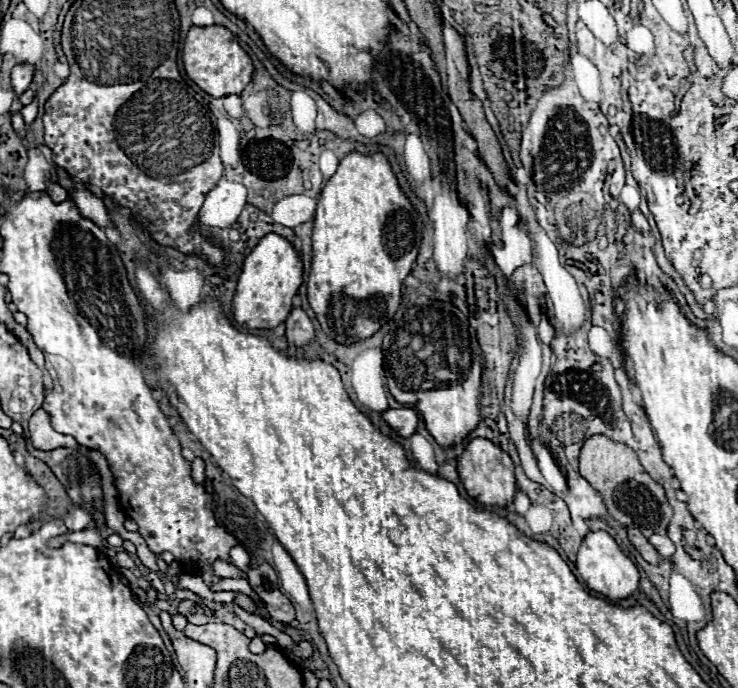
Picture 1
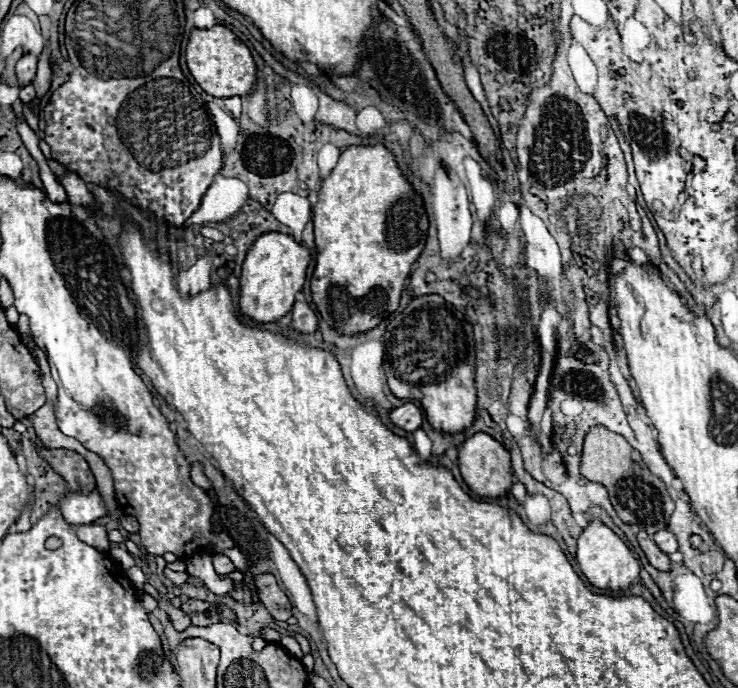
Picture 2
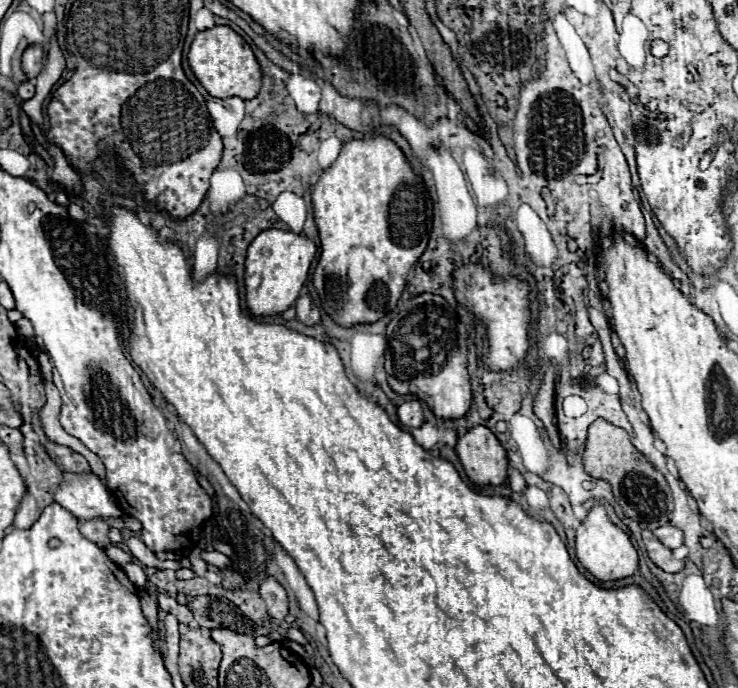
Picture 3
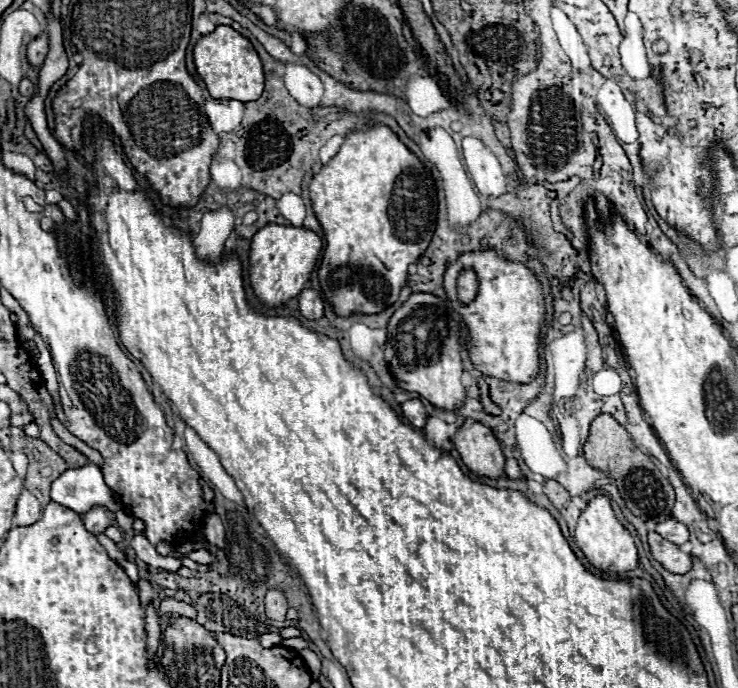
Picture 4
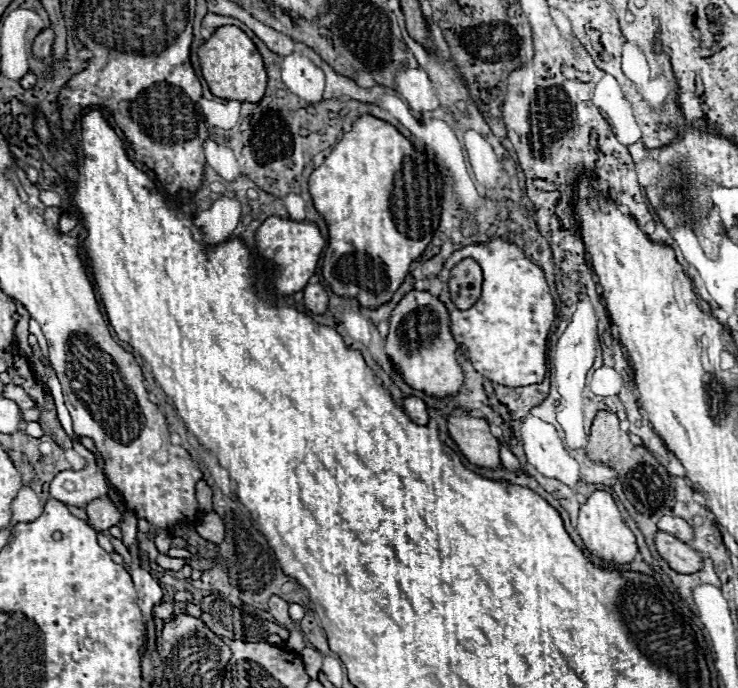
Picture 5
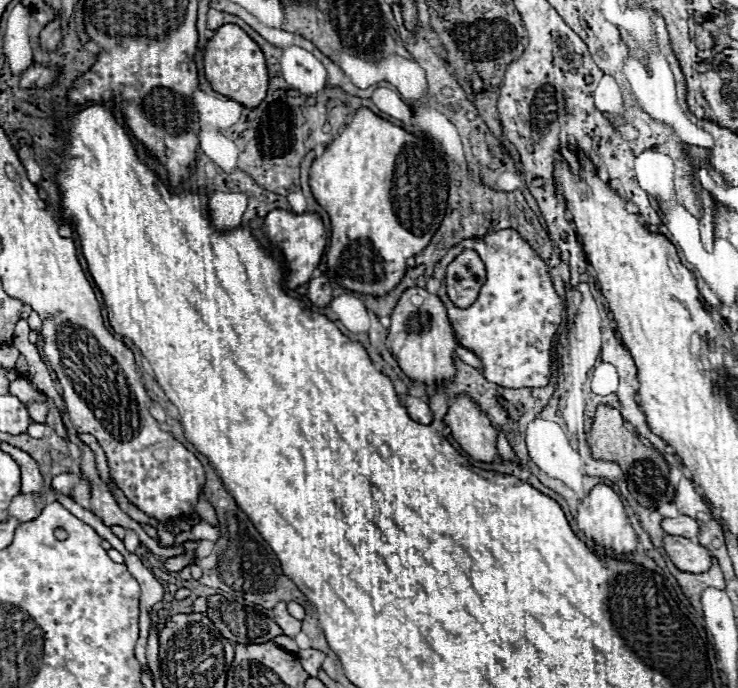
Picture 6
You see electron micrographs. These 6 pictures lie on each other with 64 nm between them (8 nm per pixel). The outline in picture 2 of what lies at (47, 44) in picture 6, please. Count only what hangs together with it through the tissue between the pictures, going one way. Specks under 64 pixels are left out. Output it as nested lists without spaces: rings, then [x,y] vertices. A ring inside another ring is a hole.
[[[24,54],[16,62],[16,76],[18,76],[20,86],[26,86],[26,84],[34,82],[34,78],[36,78],[36,64],[38,64],[38,58],[34,54]]]

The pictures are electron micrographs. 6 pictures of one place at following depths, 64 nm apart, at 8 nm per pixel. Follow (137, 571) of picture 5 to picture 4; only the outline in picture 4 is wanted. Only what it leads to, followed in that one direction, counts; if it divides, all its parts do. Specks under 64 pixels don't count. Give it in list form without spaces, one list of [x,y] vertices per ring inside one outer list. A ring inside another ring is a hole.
[[[140,578],[140,580],[136,580],[136,590],[138,590],[138,598],[140,598],[142,606],[148,606],[148,604],[158,596],[154,584],[152,584],[148,578]]]

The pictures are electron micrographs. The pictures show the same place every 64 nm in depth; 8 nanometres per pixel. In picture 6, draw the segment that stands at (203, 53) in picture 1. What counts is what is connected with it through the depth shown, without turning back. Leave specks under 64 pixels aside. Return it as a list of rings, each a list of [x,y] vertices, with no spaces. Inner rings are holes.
[[[224,24],[216,30],[210,42],[204,48],[204,72],[212,88],[222,94],[238,100],[246,108],[256,108],[268,92],[268,70],[266,60],[258,44],[236,24]]]

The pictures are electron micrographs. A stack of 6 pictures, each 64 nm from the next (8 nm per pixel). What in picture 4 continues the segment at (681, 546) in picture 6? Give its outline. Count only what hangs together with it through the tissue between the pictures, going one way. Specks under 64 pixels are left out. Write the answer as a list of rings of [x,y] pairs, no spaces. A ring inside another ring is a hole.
[[[650,532],[648,534],[648,544],[650,544],[652,556],[658,562],[662,562],[666,570],[670,570],[670,572],[690,572],[692,570],[694,556],[682,552],[678,544],[662,538],[656,532]]]

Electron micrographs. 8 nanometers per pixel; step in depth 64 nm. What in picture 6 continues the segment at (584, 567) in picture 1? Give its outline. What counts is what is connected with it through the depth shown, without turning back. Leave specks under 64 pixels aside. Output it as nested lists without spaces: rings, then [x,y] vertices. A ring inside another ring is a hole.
[[[596,484],[578,504],[578,516],[576,516],[578,526],[584,530],[586,538],[592,540],[600,550],[612,550],[606,552],[610,556],[620,556],[628,552],[636,552],[638,548],[638,536],[634,528],[628,522],[628,514],[624,510],[624,504],[620,496],[614,492],[610,484]]]

